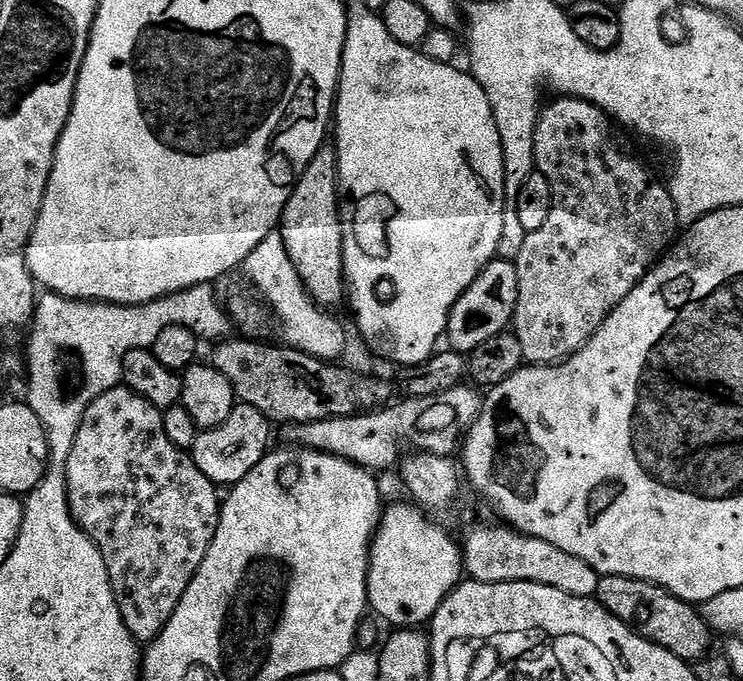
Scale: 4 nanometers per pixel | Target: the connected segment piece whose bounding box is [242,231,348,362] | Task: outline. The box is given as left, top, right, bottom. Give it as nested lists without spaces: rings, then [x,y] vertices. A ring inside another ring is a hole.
[[[279,231],[270,233],[261,244],[244,259],[242,272],[245,272],[265,304],[278,317],[278,324],[284,327],[284,336],[289,345],[299,352],[310,354],[319,360],[339,361],[344,347],[348,344],[348,336],[344,328],[325,309],[313,300],[306,290],[302,278],[298,278],[298,270],[294,270],[294,262],[290,262],[290,254],[286,254],[286,242]]]

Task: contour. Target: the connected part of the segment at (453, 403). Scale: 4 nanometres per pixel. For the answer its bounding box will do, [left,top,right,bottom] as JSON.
[283,386,482,474]

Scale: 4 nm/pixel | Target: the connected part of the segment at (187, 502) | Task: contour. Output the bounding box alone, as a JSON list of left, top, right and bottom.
[63,386,222,642]

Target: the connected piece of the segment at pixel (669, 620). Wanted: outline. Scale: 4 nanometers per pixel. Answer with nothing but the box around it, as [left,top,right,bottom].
[594,576,714,662]

